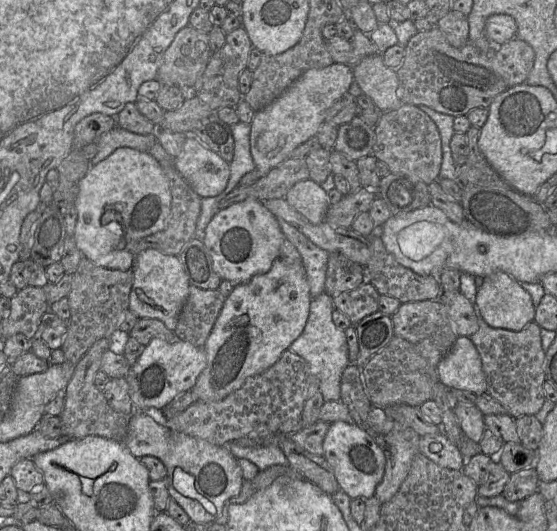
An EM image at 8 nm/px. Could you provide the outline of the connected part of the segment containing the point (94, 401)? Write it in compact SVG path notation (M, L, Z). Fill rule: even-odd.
M102 338L96 341L76 363L74 373L65 389L65 404L60 418L62 436L69 439L83 438L90 435L122 442L128 432L131 415L115 411L107 402L104 392L94 384L96 373L101 368L101 360L109 349L110 339Z

